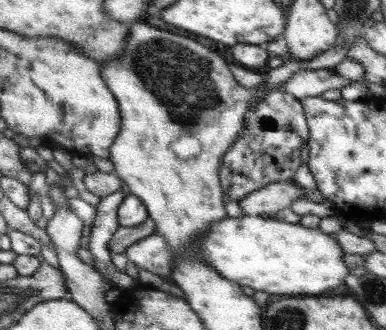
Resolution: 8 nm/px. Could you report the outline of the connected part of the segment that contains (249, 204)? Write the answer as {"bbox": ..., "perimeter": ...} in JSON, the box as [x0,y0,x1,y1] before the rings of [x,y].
{"bbox":[238,181,306,216],"perimeter":[[[275,181],[255,192],[251,192],[251,194],[245,196],[243,200],[239,200],[238,204],[239,207],[241,207],[241,211],[243,211],[244,215],[262,216],[263,214],[267,213],[271,216],[272,214],[276,214],[282,209],[290,208],[294,200],[298,197],[305,198],[306,196],[303,190],[304,189],[302,187],[292,181]]]}

